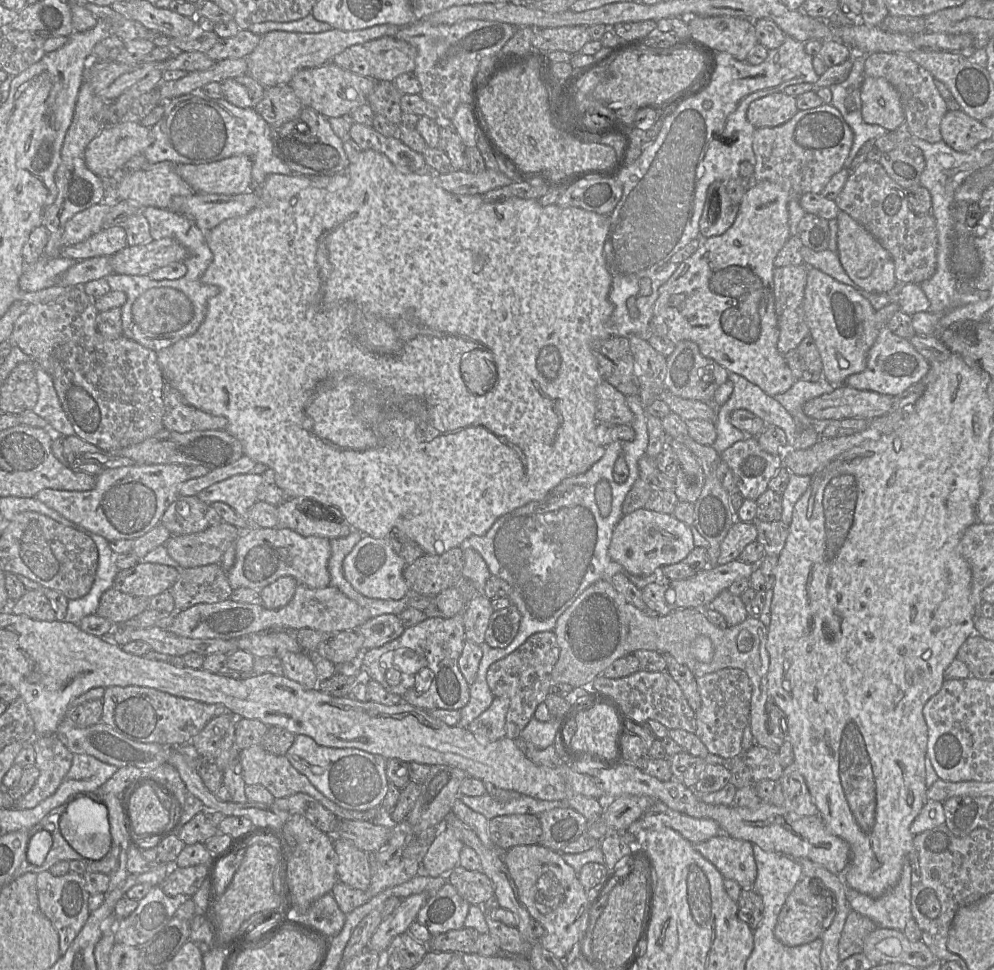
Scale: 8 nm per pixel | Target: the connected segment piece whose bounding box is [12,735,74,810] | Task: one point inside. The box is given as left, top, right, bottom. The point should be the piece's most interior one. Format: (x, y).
(53, 759)

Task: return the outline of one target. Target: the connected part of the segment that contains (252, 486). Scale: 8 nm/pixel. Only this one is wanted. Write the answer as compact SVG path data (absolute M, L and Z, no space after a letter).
M239 474L217 482L199 492L196 496L206 504L223 502L241 517L258 501L258 488L263 483L261 474Z

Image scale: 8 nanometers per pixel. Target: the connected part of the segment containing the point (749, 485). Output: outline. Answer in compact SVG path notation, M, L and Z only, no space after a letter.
M756 437L738 441L721 454L733 471L737 488L745 499L756 501L783 466L782 456L764 451Z

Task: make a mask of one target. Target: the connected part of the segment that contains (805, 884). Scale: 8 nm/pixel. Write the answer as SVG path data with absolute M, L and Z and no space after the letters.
M801 876L778 915L774 928L775 938L788 947L800 946L814 941L821 937L824 931L823 921L834 908L834 894L830 890L829 892L815 893L811 890L810 878Z

